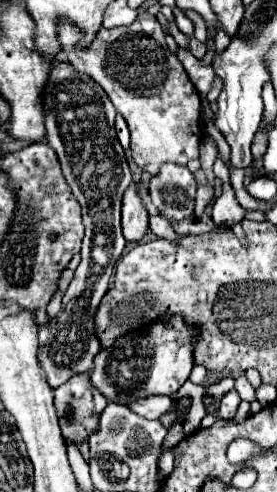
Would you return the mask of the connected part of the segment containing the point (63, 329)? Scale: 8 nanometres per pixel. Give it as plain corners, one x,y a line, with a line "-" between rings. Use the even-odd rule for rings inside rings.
55,62
41,94
47,144
59,156
67,184
81,204
85,224
81,264
63,296
61,312
51,322
39,326
37,358
51,388
59,388
71,376
85,374
93,368
93,358
101,350
101,342
95,334
95,312
109,290
113,268
125,248
121,232
121,196
127,184
131,184
131,172
113,126
117,112
103,92
99,92
99,104
87,102
89,86
97,84
71,68
71,64

